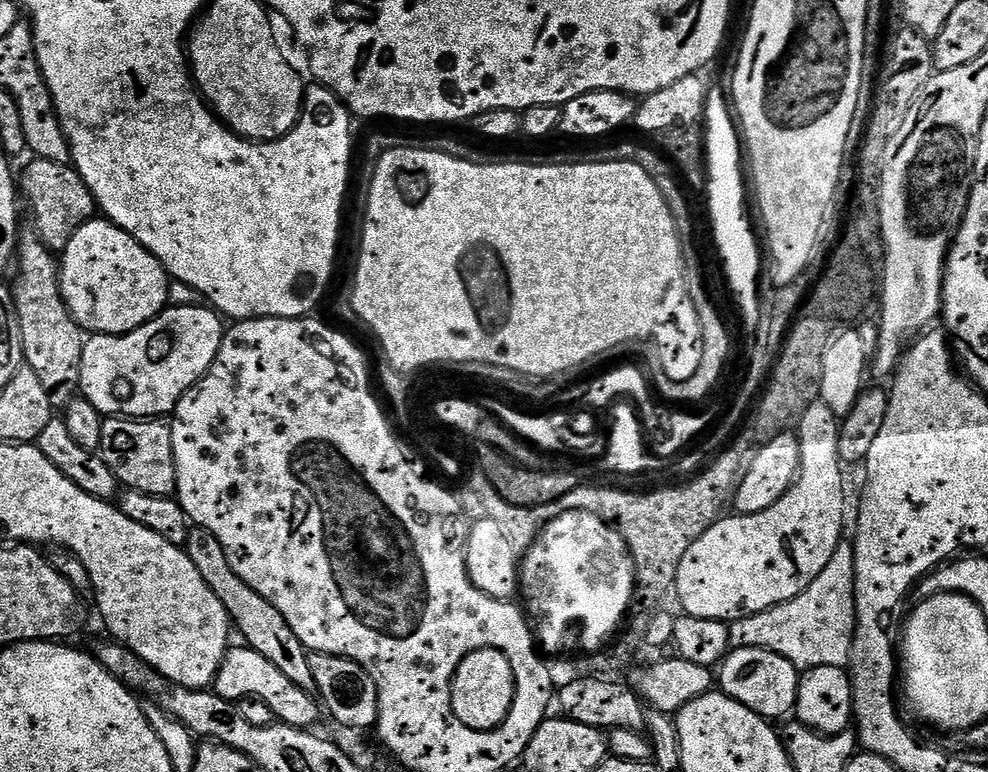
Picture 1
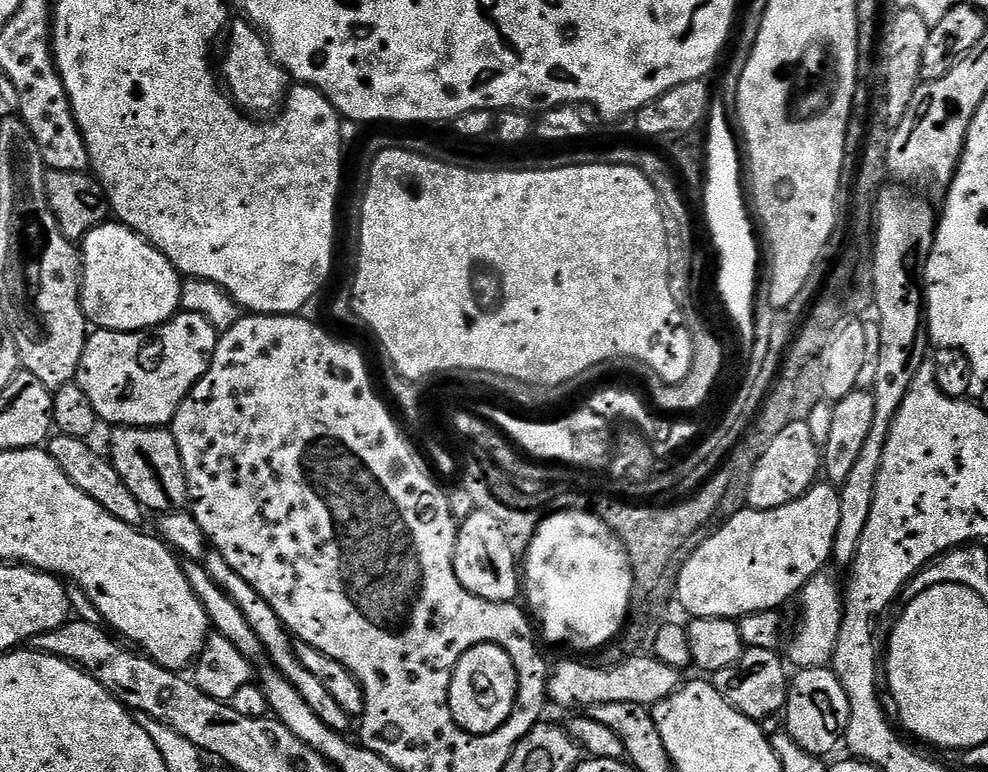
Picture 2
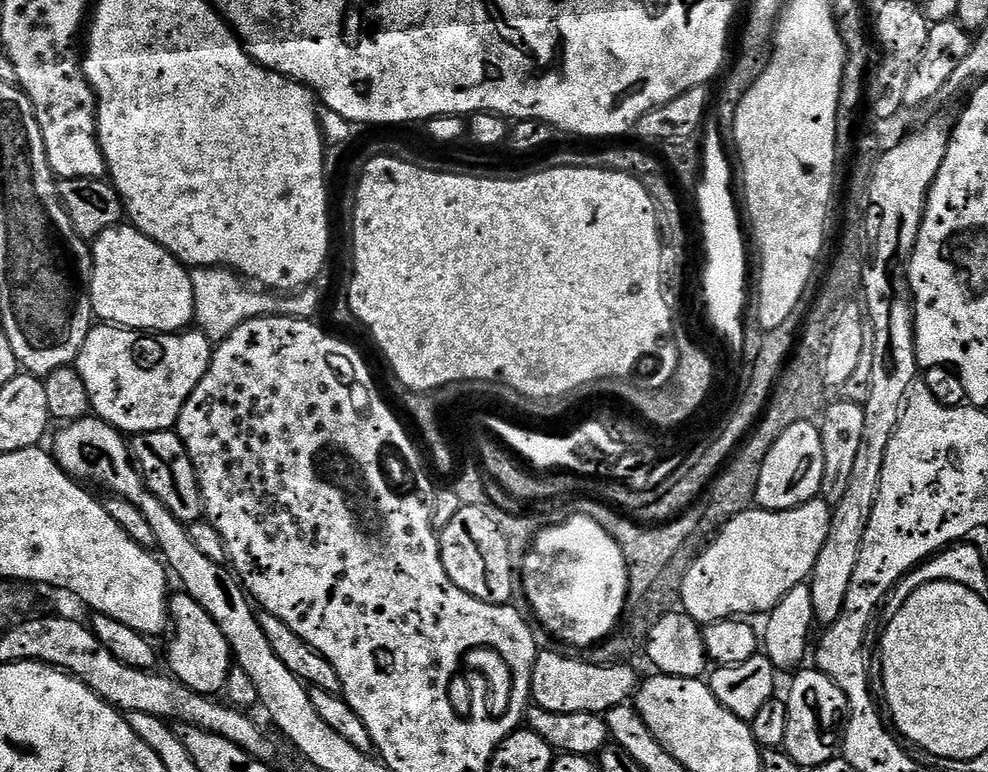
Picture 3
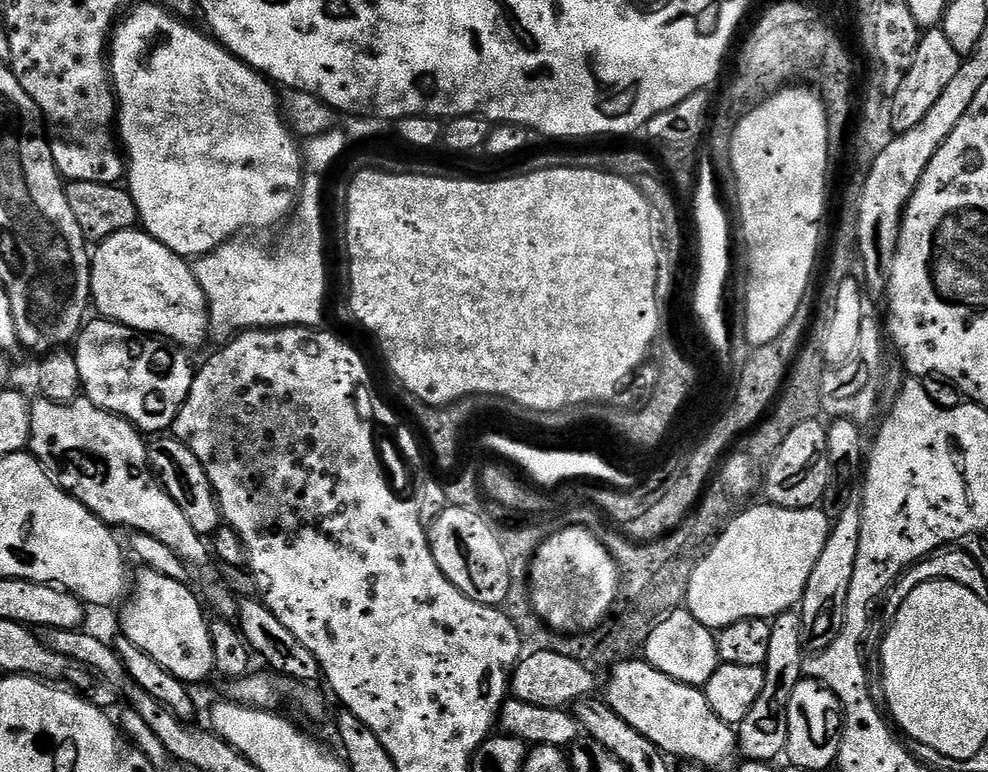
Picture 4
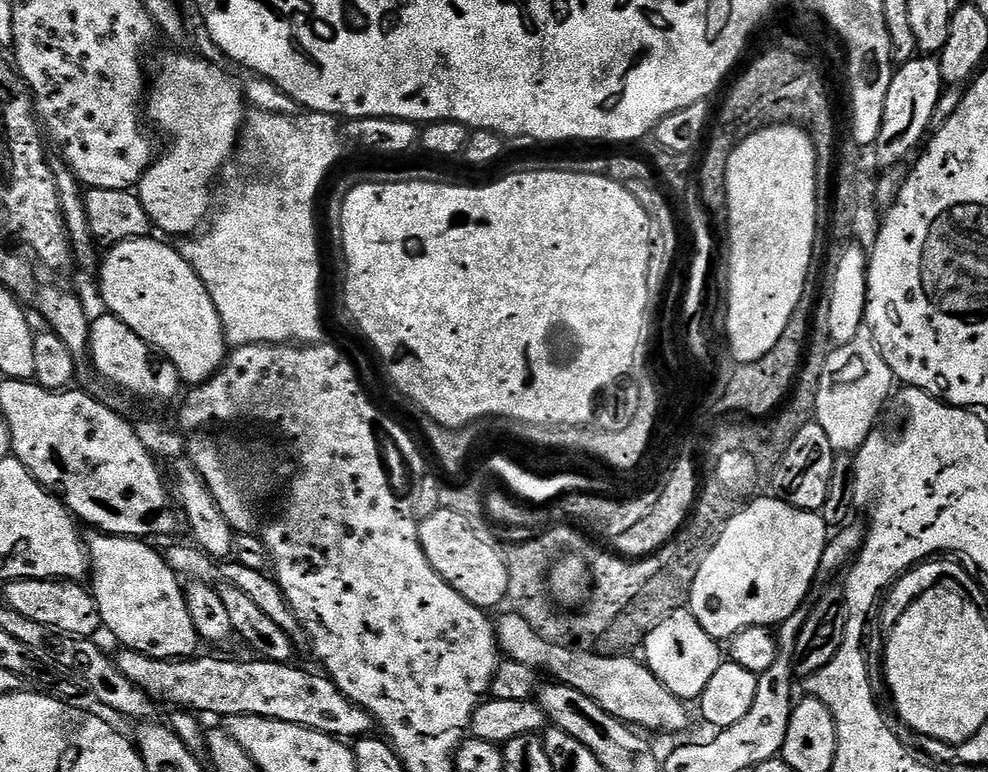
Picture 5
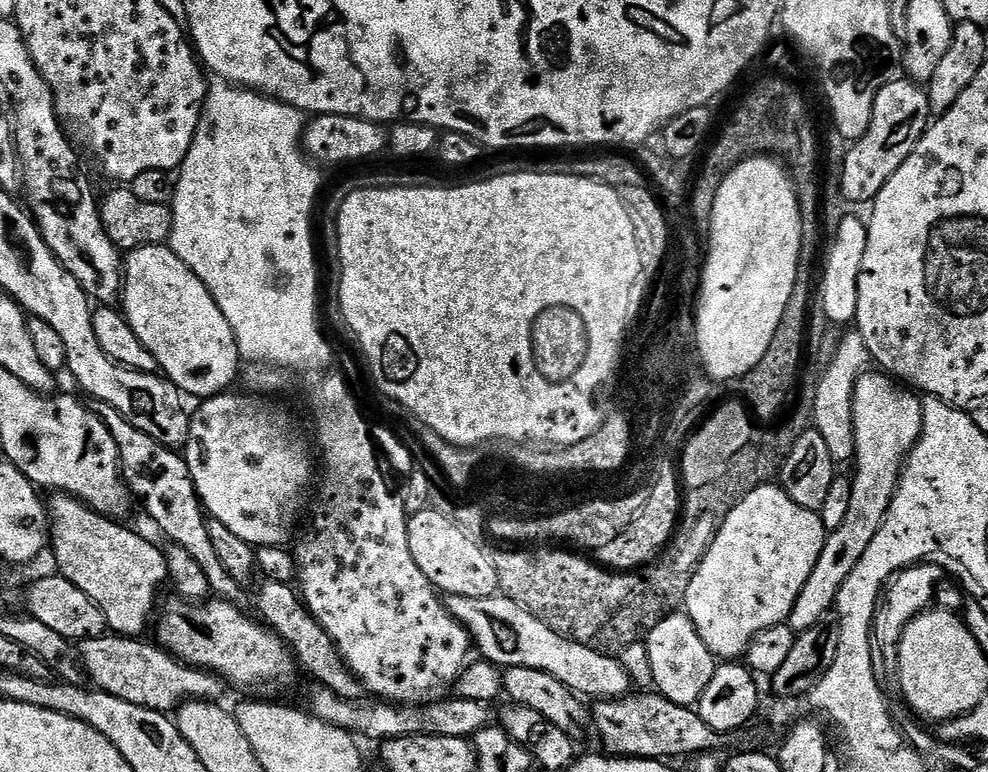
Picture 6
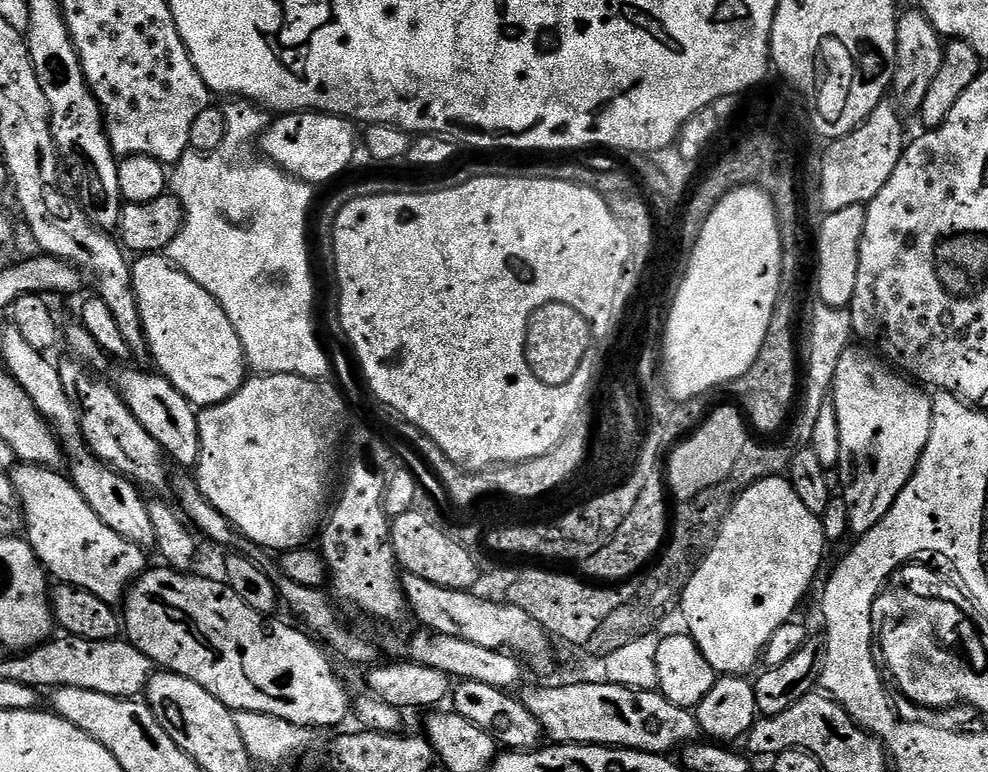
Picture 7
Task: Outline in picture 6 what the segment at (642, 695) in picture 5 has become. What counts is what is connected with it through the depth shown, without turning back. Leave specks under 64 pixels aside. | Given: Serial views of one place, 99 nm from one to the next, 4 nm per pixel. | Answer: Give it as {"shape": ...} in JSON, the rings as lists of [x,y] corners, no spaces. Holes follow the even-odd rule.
{"shape":[[[497,594],[490,598],[462,598],[461,596],[450,596],[446,600],[448,612],[451,616],[468,631],[471,643],[480,647],[479,655],[490,664],[495,664],[501,669],[529,668],[530,670],[542,670],[558,682],[562,682],[570,691],[579,694],[581,697],[596,696],[592,698],[623,698],[629,695],[630,681],[626,670],[620,664],[615,655],[595,652],[586,646],[582,646],[573,640],[562,638],[550,630],[534,614],[527,612],[518,602],[509,600],[503,594]]]}

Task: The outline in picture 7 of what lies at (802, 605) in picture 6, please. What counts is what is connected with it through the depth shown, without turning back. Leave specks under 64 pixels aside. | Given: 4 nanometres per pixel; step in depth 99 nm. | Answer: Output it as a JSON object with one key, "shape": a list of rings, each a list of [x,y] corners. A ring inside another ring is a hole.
{"shape":[[[856,346],[849,347],[838,362],[837,374],[830,391],[830,400],[836,406],[840,435],[838,473],[840,472],[840,480],[844,483],[842,498],[848,507],[850,529],[853,533],[856,532],[857,537],[864,536],[874,526],[878,526],[878,522],[882,522],[884,515],[894,506],[898,494],[916,473],[916,467],[932,433],[932,396],[924,393],[927,391],[919,383],[893,370],[883,359],[869,352],[863,352]]]}

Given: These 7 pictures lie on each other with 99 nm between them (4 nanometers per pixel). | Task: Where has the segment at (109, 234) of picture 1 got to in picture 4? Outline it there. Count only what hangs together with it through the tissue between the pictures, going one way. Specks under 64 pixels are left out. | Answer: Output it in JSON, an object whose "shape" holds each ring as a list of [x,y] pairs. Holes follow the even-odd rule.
{"shape":[[[143,230],[119,232],[95,245],[92,252],[92,304],[103,319],[125,324],[136,332],[155,334],[185,350],[202,347],[210,333],[208,300],[192,273],[189,261],[176,256]]]}

